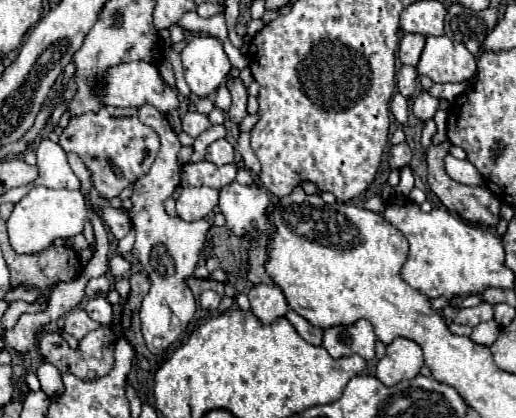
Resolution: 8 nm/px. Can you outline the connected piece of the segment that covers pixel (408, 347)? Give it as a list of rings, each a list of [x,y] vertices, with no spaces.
[[[400,337],[386,347],[384,359],[378,361],[376,377],[386,387],[392,387],[398,381],[414,379],[420,373],[422,365],[424,365],[422,349],[414,341]]]

